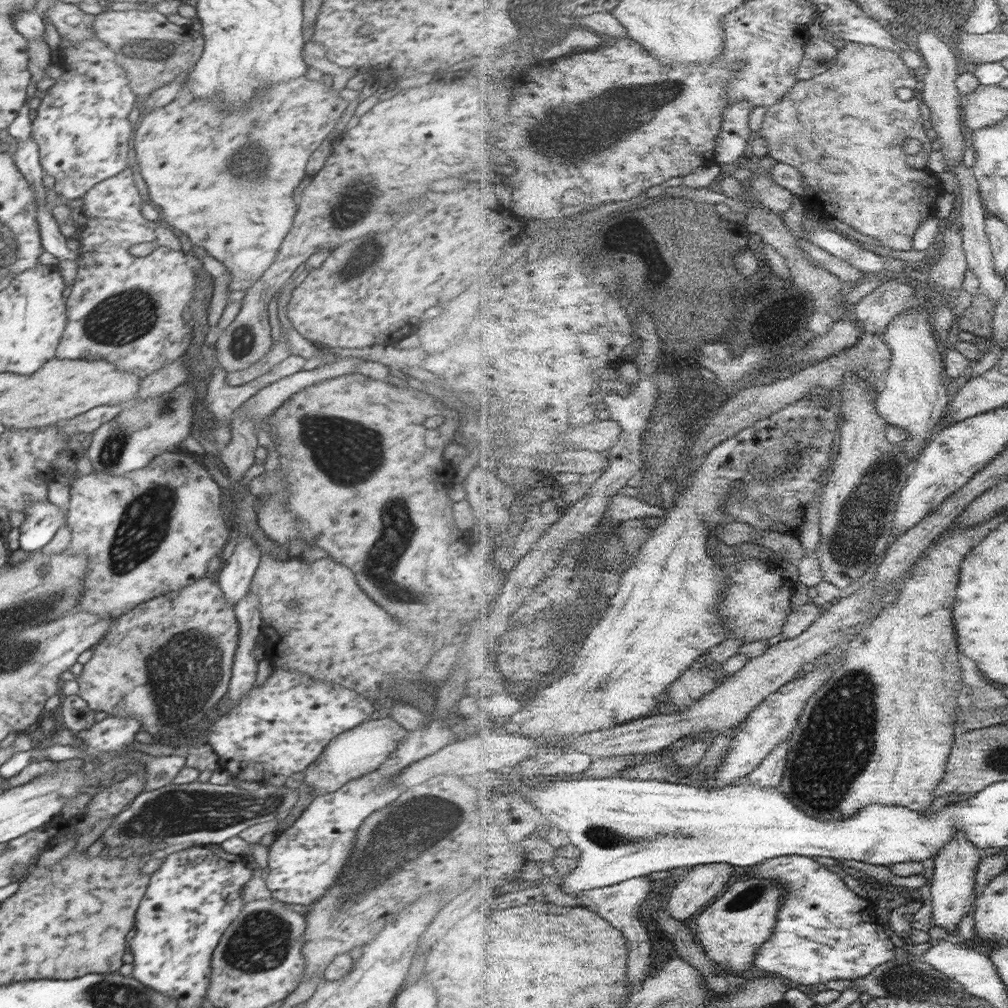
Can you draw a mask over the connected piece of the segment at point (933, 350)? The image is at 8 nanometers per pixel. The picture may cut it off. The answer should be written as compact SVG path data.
M914 308L898 315L887 328L885 339L893 352L893 363L886 379L887 388L878 393L877 407L881 415L890 424L911 432L909 439L901 444L906 455L910 455L914 462L923 454L921 446L931 436L932 428L942 422L950 401L948 387L944 387L940 377L945 370L945 361L936 336L933 335L931 319L927 320L922 310Z

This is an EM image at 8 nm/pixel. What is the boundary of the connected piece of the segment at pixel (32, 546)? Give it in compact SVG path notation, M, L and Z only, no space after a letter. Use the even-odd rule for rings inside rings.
M49 498L34 501L34 505L28 505L22 512L24 523L19 527L19 548L30 554L46 546L68 520L68 510L60 510Z

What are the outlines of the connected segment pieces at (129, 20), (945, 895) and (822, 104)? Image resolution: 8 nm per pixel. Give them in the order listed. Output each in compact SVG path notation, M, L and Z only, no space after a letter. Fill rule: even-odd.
M137 9L126 10L125 12L110 10L96 15L94 33L110 51L118 52L124 44L134 42L138 36L158 38L158 32L156 32L158 24L164 26L164 32L170 26L170 40L168 42L178 42L180 36L186 32L184 28L168 21L166 15L161 15L156 10Z
M956 833L949 838L949 842L937 852L933 860L934 871L929 877L929 889L931 898L928 903L933 908L934 926L948 930L958 930L956 924L964 914L968 914L970 906L974 904L974 876L976 868L980 867L983 853L980 849L964 834Z
M852 42L848 43L845 47L840 47L840 55L838 55L836 66L820 74L820 76L814 79L806 81L799 81L798 85L788 92L784 96L783 100L778 104L767 108L766 116L763 119L763 128L759 135L764 136L769 142L769 155L773 157L779 163L786 163L795 166L804 175L807 182L807 193L805 194L803 202L813 212L818 212L822 216L822 220L831 220L838 218L842 222L848 222L849 226L854 226L854 229L871 237L875 237L879 240L883 246L887 246L893 250L913 250L915 249L915 236L922 224L922 220L926 216L936 216L936 200L940 196L940 182L934 178L932 170L928 168L928 154L930 154L930 140L926 138L926 130L924 130L924 124L922 124L923 111L926 109L922 105L922 94L918 92L918 78L916 71L914 71L904 60L900 54L895 51L882 49L874 45L866 45L863 43ZM900 88L912 88L916 98L906 102L898 96L898 90ZM908 138L918 138L924 142L924 148L922 148L922 156L908 156L906 150L904 150L904 144Z

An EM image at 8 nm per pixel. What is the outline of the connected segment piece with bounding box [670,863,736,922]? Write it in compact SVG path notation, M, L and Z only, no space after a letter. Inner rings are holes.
M730 863L701 864L691 867L683 881L679 881L670 897L672 916L686 922L724 890L734 880L736 868Z

